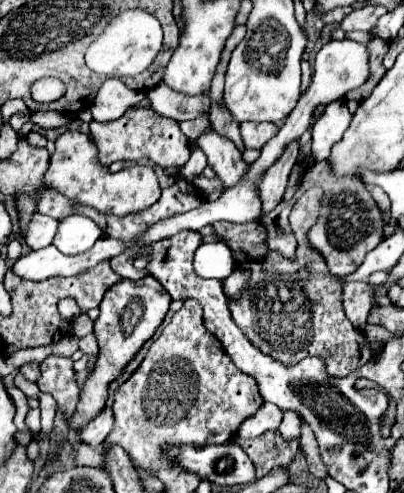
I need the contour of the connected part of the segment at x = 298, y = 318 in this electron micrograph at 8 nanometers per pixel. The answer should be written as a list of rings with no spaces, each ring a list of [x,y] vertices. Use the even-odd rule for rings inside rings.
[[[313,186],[293,206],[289,222],[297,240],[295,260],[285,260],[265,246],[265,230],[259,220],[251,224],[215,222],[213,226],[215,234],[227,240],[239,268],[251,270],[251,280],[241,300],[229,302],[235,324],[247,334],[251,344],[285,366],[293,366],[307,356],[319,356],[325,362],[329,376],[345,378],[363,366],[365,360],[361,348],[365,348],[367,338],[345,316],[341,284],[331,278],[321,254],[309,246],[307,232],[317,222],[321,200],[323,190]],[[301,266],[311,270],[313,276],[309,280],[299,280],[297,270]]]

